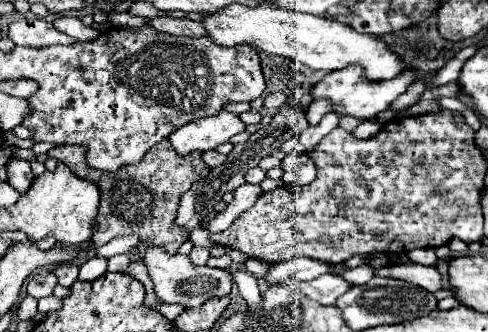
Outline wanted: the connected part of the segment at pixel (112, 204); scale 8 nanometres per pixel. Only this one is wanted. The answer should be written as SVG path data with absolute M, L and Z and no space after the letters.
M168 139L156 143L142 161L124 165L116 173L104 173L100 169L92 169L84 161L82 145L66 145L54 147L48 151L50 157L56 157L64 165L68 165L78 177L88 179L100 187L100 209L96 217L96 233L92 235L94 247L106 245L114 237L122 235L138 235L140 243L160 245L166 253L178 253L178 247L190 237L186 229L180 229L176 221L178 201L180 197L200 179L204 179L210 167L202 161L202 153L190 153L188 157L180 157Z

